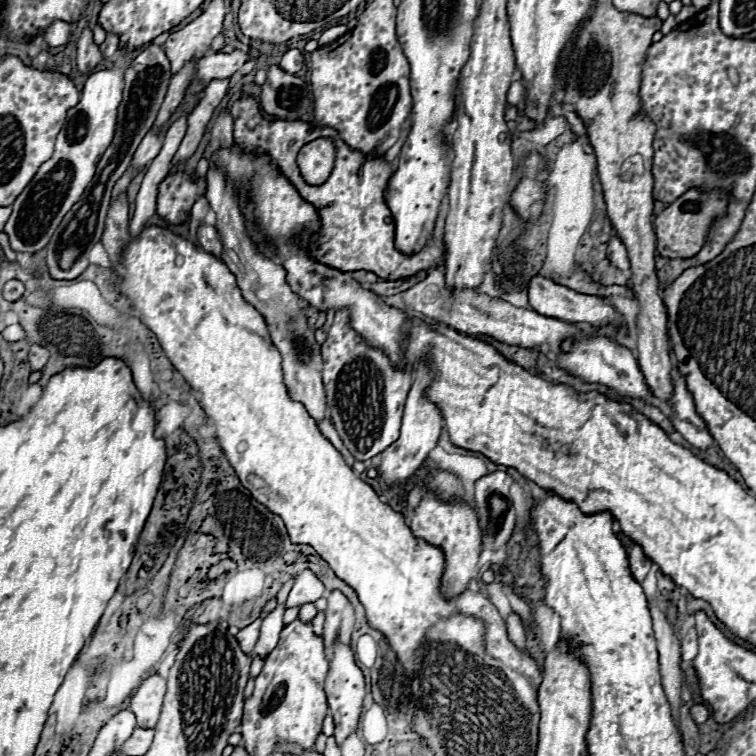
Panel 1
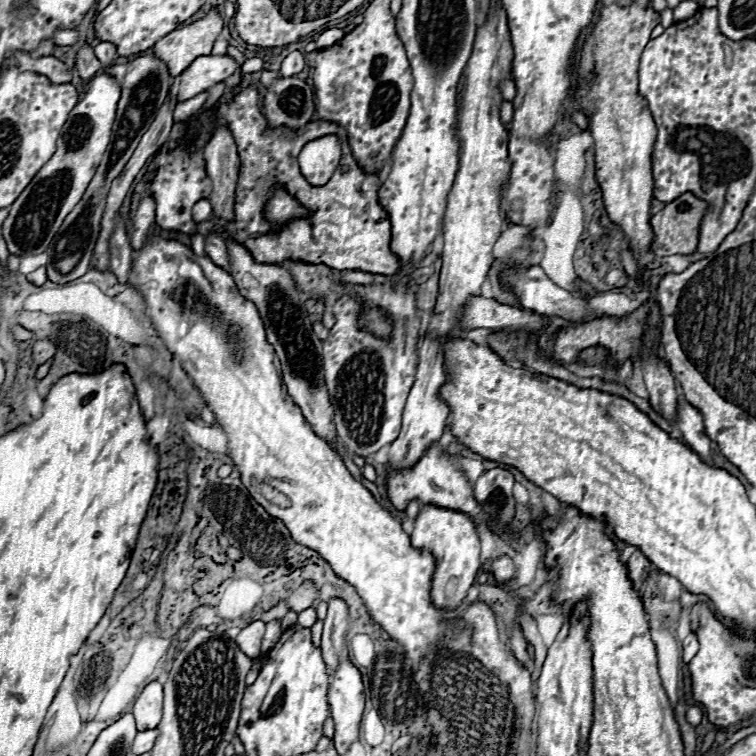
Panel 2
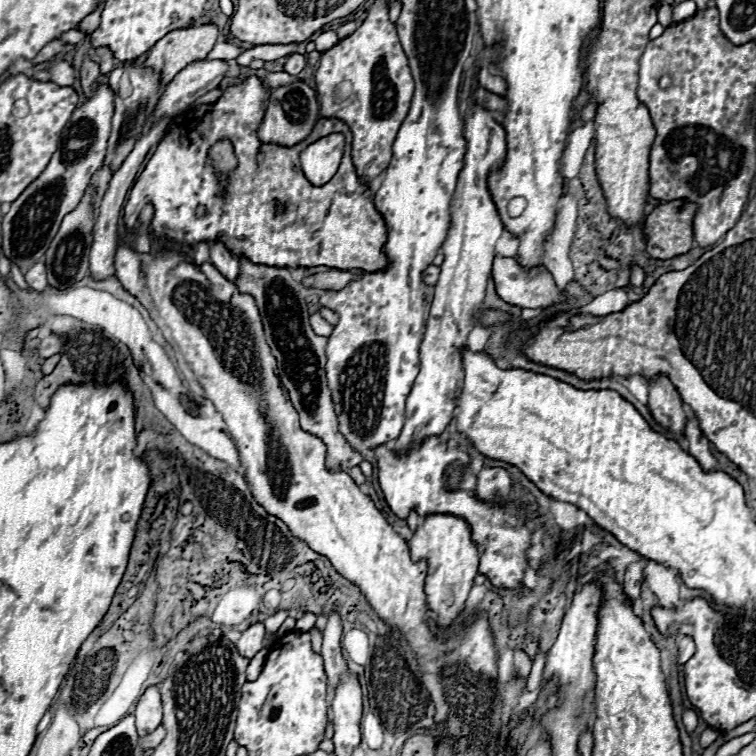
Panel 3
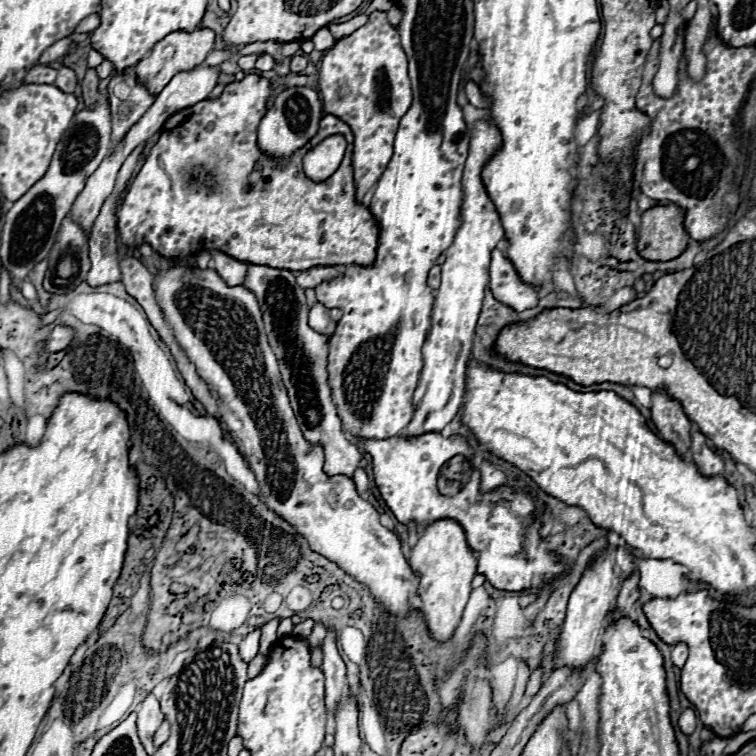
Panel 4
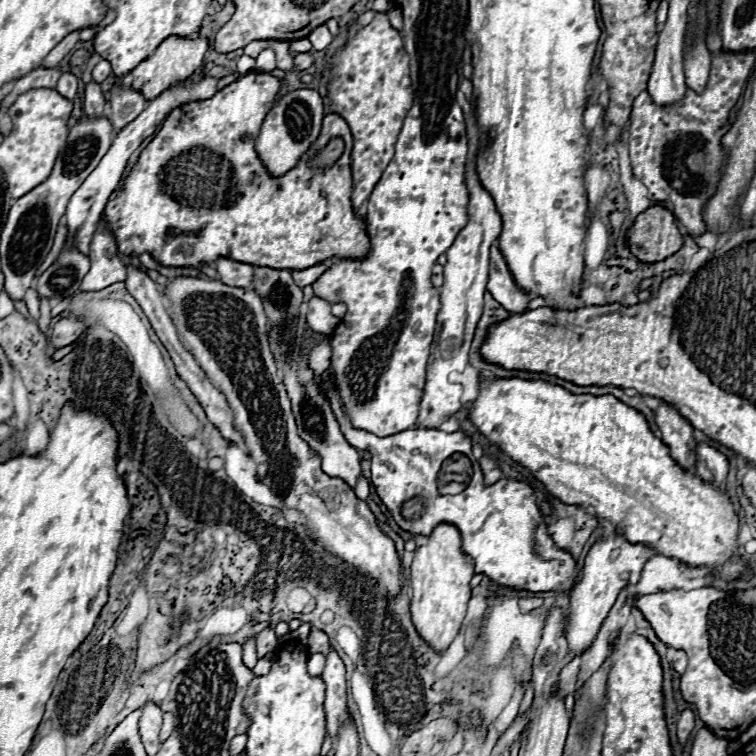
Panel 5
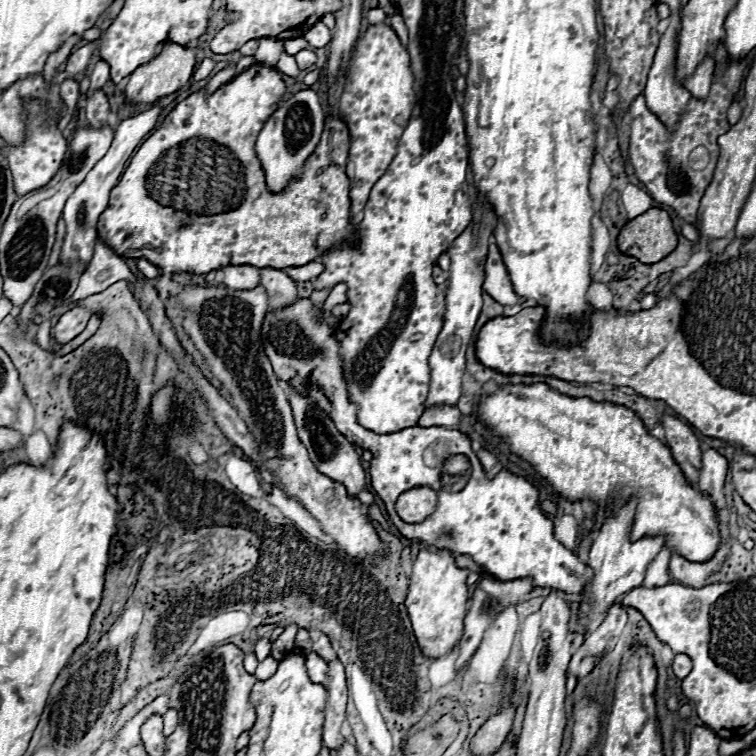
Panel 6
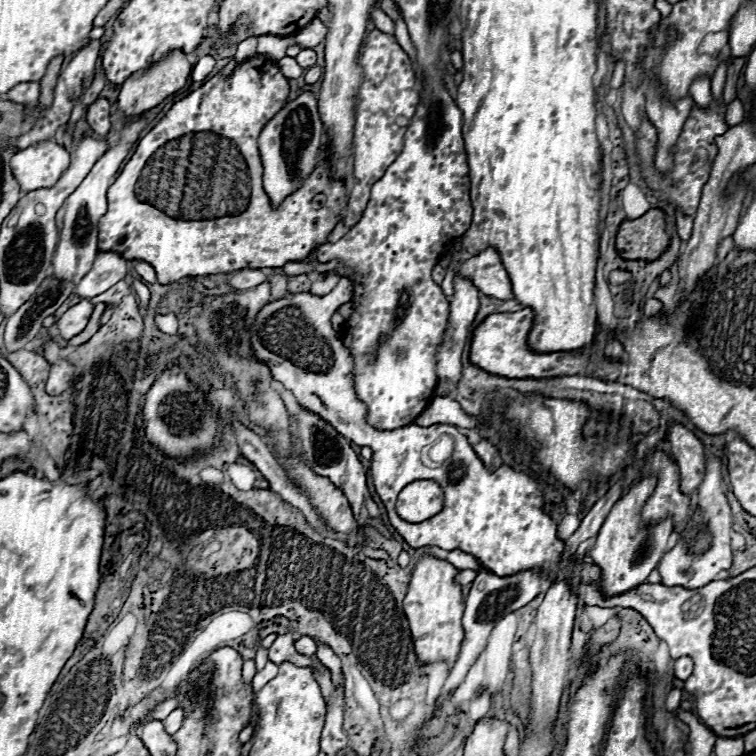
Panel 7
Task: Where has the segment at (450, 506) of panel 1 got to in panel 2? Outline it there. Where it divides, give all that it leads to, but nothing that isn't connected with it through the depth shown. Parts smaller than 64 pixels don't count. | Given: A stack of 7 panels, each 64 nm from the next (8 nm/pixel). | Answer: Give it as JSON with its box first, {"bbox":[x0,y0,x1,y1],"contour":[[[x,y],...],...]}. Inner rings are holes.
{"bbox":[410,506,480,612],"contour":[[[424,506],[414,522],[414,532],[410,540],[416,550],[428,550],[436,560],[436,568],[430,584],[432,604],[446,612],[454,612],[464,602],[466,592],[474,584],[476,572],[480,568],[480,538],[478,538],[476,524],[472,522],[470,516],[462,512]]]}

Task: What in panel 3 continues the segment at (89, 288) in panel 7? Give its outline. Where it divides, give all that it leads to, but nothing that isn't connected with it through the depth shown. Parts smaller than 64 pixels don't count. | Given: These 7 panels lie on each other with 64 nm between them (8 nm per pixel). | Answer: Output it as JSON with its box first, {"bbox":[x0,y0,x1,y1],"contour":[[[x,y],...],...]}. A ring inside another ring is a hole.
{"bbox":[90,118,172,280],"contour":[[[164,118],[156,124],[156,128],[152,128],[152,132],[148,132],[146,136],[142,136],[134,150],[128,154],[128,158],[122,162],[122,166],[114,172],[114,178],[110,182],[110,188],[108,192],[104,194],[104,200],[100,204],[100,214],[96,218],[96,224],[94,224],[94,240],[92,240],[92,250],[90,250],[90,276],[94,280],[106,280],[110,276],[116,276],[116,270],[114,270],[114,256],[116,256],[116,244],[118,244],[118,220],[120,220],[120,208],[124,204],[124,198],[126,198],[126,192],[130,190],[136,174],[138,174],[138,168],[140,164],[144,162],[144,156],[148,154],[148,150],[152,146],[156,146],[162,138],[164,138],[164,132],[168,128],[172,118]]]}

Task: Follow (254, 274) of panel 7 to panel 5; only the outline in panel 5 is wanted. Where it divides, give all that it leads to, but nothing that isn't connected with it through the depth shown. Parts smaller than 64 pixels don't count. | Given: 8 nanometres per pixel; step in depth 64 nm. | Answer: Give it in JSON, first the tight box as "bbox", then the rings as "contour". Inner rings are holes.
{"bbox":[216,258,254,288],"contour":[[[220,258],[216,262],[216,270],[220,274],[220,280],[232,288],[250,288],[254,280],[254,266],[232,262],[228,258]]]}

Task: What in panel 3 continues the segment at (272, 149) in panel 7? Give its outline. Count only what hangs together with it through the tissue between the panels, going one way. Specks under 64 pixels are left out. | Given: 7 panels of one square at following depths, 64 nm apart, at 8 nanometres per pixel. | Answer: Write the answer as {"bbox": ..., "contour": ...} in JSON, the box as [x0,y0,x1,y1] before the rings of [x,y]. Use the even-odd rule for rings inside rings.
{"bbox":[258,80,320,148],"contour":[[[296,80],[288,86],[280,86],[272,92],[264,120],[258,128],[258,138],[264,144],[278,144],[278,146],[290,148],[290,146],[296,146],[298,142],[302,142],[314,130],[314,124],[318,122],[318,118],[320,118],[320,108],[318,108],[318,100],[316,100],[316,92],[308,84]]]}

